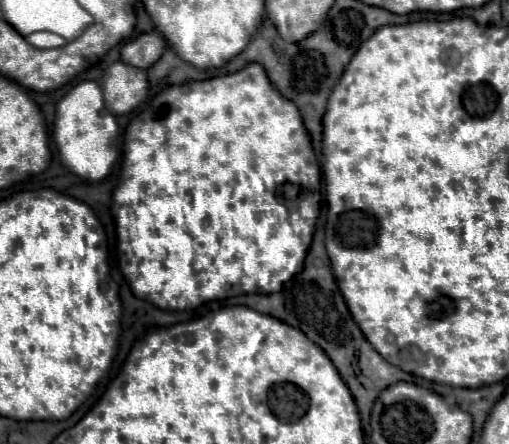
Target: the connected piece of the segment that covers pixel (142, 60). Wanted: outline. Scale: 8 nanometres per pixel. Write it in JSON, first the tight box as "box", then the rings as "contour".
{"box":[121,33,165,69],"contour":[[[143,33],[135,41],[129,41],[121,47],[121,61],[139,67],[149,69],[153,63],[159,61],[165,49],[165,37],[159,33]]]}

